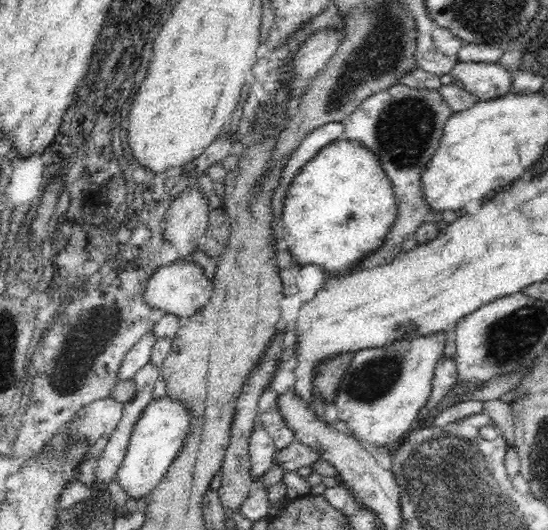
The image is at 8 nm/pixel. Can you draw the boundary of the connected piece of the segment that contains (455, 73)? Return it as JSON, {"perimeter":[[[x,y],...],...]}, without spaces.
{"perimeter":[[[457,60],[450,74],[455,84],[474,94],[479,101],[505,96],[513,84],[509,70],[499,62],[461,63]]]}

